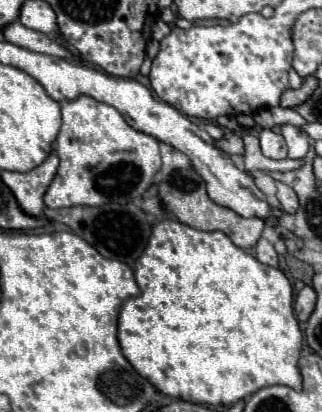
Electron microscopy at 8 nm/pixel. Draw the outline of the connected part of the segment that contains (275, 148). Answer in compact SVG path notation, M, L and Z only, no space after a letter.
M262 130L258 138L260 138L260 148L262 148L264 156L274 158L274 160L286 158L286 142L284 142L282 134L276 134L272 130Z

